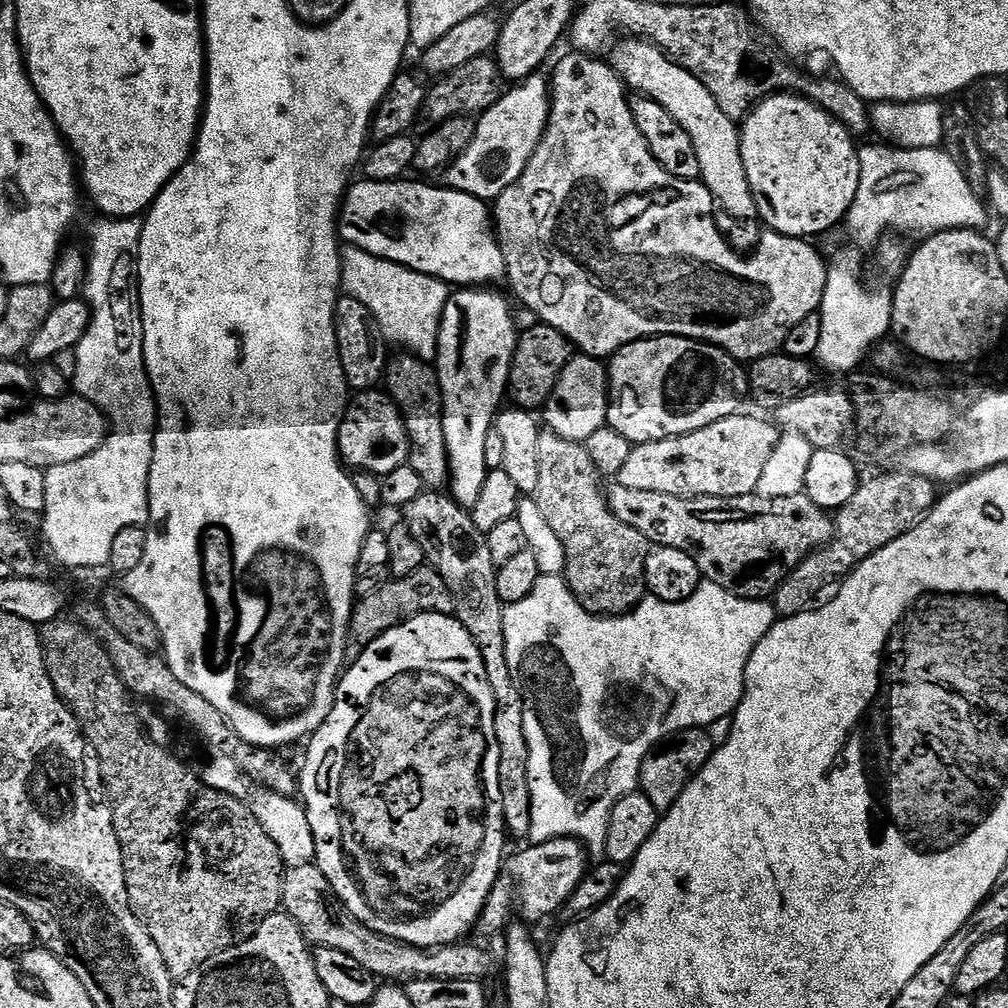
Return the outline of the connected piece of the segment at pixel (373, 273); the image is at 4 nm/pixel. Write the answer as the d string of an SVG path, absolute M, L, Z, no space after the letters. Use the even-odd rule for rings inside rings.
M345 247L340 254L340 282L347 295L358 298L380 324L389 345L396 344L425 362L437 359L440 323L448 305L449 285L433 276L378 258L361 248Z

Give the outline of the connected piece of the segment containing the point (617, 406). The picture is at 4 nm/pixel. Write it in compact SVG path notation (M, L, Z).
M653 336L622 346L606 364L608 370L608 423L632 445L658 442L702 430L722 418L730 418L750 396L750 376L745 365L723 348L688 340L684 336Z

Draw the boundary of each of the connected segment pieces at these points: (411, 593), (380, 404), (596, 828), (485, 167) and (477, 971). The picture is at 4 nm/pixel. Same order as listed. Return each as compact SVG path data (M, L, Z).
M425 566L414 570L414 574L406 574L406 578L389 579L389 584L368 592L355 601L352 609L352 624L348 628L348 643L353 649L362 650L370 646L386 630L394 630L399 624L404 624L410 618L422 614L442 614L450 616L455 613L456 599L438 570Z
M384 390L356 392L347 401L344 416L340 419L338 446L340 459L349 469L369 471L381 478L392 476L400 467L408 464L408 454L412 451L406 422Z
M541 576L534 590L530 590L530 594L522 598L522 602L507 605L504 609L506 662L510 662L510 674L522 696L526 742L530 746L528 773L532 799L532 825L528 840L532 844L541 844L569 836L571 840L581 841L593 857L603 857L610 814L623 796L637 791L644 759L651 754L653 748L663 744L677 732L685 732L691 728L706 730L711 724L718 722L718 718L726 718L735 713L736 707L744 697L744 675L750 662L750 654L756 649L756 644L762 642L762 638L771 630L777 619L775 607L767 599L747 600L722 590L722 586L707 582L701 583L691 598L677 604L645 598L625 616L607 617L594 616L587 612L568 589L568 581L564 576Z
M543 75L529 76L509 87L490 110L476 120L476 133L466 150L448 165L443 183L455 192L465 192L485 202L495 202L526 170L544 136L550 107L550 84Z
M315 863L303 864L285 871L282 898L283 911L287 912L290 918L294 918L294 922L298 922L309 945L342 950L342 954L354 958L354 962L370 970L370 974L374 974L380 982L407 982L422 978L484 982L487 981L487 976L498 968L497 957L495 960L486 949L479 948L476 944L461 942L448 944L444 948L415 948L370 930L370 926L358 922L358 918L349 914L348 907L338 898L326 874L322 874L322 870L316 867Z

